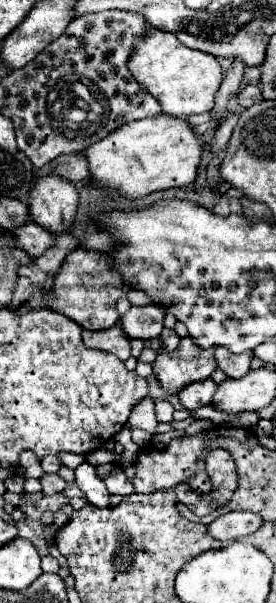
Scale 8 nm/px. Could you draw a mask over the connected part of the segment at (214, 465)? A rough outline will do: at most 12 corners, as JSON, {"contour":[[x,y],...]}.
{"contour":[[212,450],[206,468],[216,490],[232,496],[236,464],[226,450]]}

